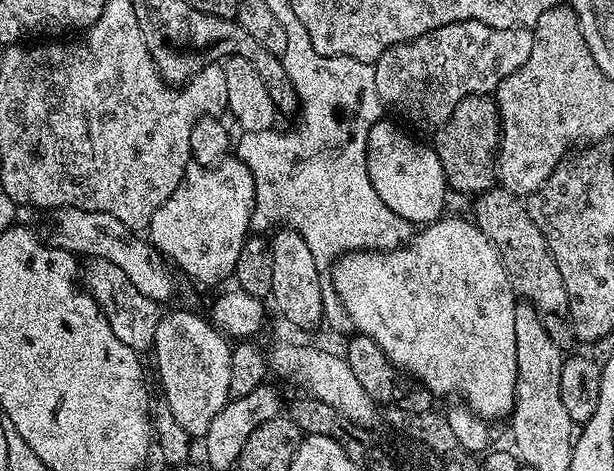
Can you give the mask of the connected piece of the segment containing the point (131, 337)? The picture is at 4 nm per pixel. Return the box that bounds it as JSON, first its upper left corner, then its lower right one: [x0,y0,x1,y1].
[82,259,162,353]

